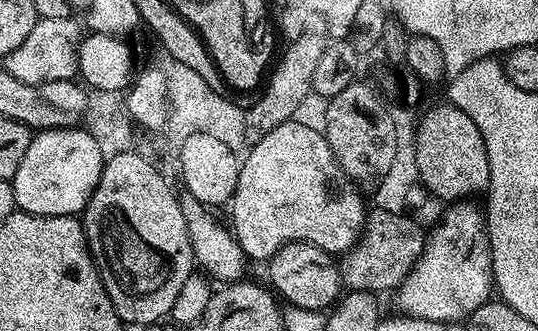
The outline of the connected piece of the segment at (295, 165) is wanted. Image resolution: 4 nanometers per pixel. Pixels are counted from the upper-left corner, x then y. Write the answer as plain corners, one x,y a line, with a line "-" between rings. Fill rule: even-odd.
300,120
282,122
258,135
259,143
242,159
235,195
230,200
230,229
248,259
270,260
285,244
308,242
332,256
343,256
359,241
368,207
363,207
360,187
351,181
333,156
326,137

